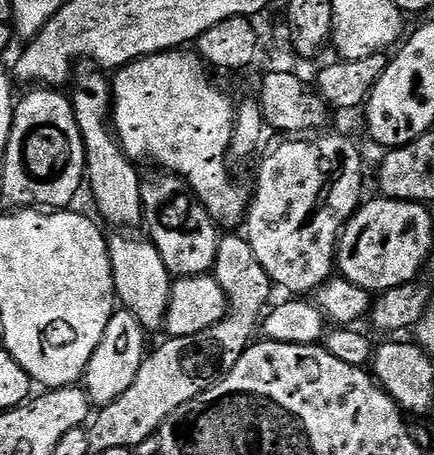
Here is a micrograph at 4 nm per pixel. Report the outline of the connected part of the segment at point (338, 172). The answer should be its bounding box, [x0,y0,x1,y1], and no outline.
[244,136,363,294]

